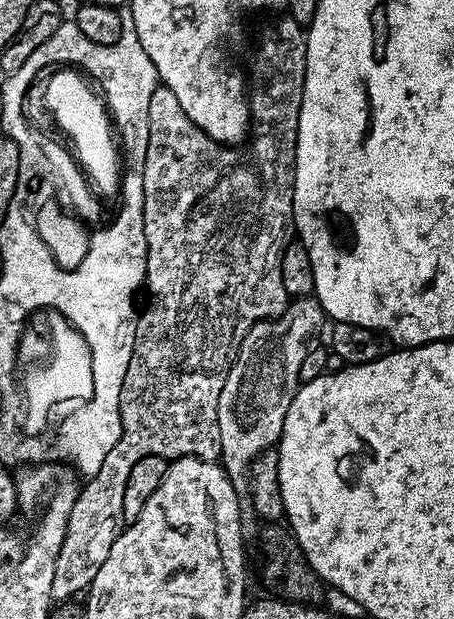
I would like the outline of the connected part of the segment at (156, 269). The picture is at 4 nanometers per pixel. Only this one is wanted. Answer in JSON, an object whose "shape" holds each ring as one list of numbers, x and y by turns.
{"shape":[[283,16,266,35,258,42,254,50,254,59,248,66,248,97,250,100,250,133,245,148,231,148,221,142,213,142,192,120,184,116,184,108,176,104,176,96,167,86,159,85,152,92,152,101,148,103,148,152,144,160,144,240,146,241,146,280,145,293,150,293,150,303,146,311,137,315,138,327,136,340,132,348,132,360,128,364,128,372,124,372,124,384,120,388,120,420,122,435,120,440,104,456,104,462,94,477,87,477,79,489,76,504,72,506,72,516,68,516,68,528,64,536,64,544,60,548,60,556,54,561,52,576,52,600,69,601,81,595,91,580,100,572,100,564,108,560,108,548,124,529,124,484,128,484,128,472,132,472,132,464,144,456,160,456,167,460,176,458,203,458,209,462,218,462,222,456,220,444,220,424,218,423,218,401,224,388,224,380,232,368,238,355,244,336,256,323,265,318,274,318,283,314,288,305,288,295,280,276,280,260,285,250,288,235,294,224,294,165,296,164,296,144,298,143,298,117,304,96,304,76,306,75,306,36,303,27,292,17]]}

